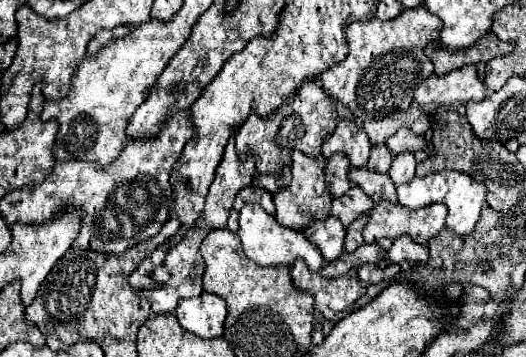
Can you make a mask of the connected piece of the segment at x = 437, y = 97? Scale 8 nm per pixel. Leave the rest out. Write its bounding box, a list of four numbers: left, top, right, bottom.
[414,65,486,105]

